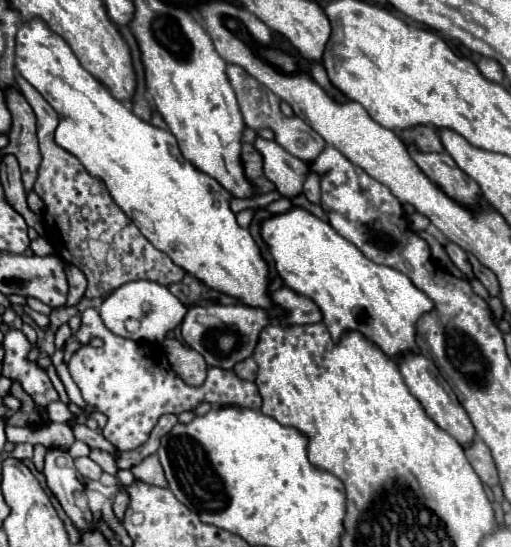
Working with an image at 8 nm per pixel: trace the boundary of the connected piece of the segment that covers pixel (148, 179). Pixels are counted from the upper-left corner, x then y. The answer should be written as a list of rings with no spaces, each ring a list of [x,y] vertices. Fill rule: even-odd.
[[[32,19],[20,25],[16,35],[16,69],[60,113],[56,143],[76,155],[90,175],[104,181],[114,203],[126,213],[126,217],[140,211],[152,219],[154,231],[140,231],[158,251],[166,253],[174,265],[200,279],[210,289],[236,297],[246,307],[276,309],[276,303],[268,293],[268,263],[262,259],[260,247],[254,243],[250,231],[238,227],[230,209],[230,193],[182,157],[176,137],[170,131],[152,127],[150,123],[138,119],[126,103],[114,99],[108,89],[80,65],[64,39],[52,33],[42,19]]]

